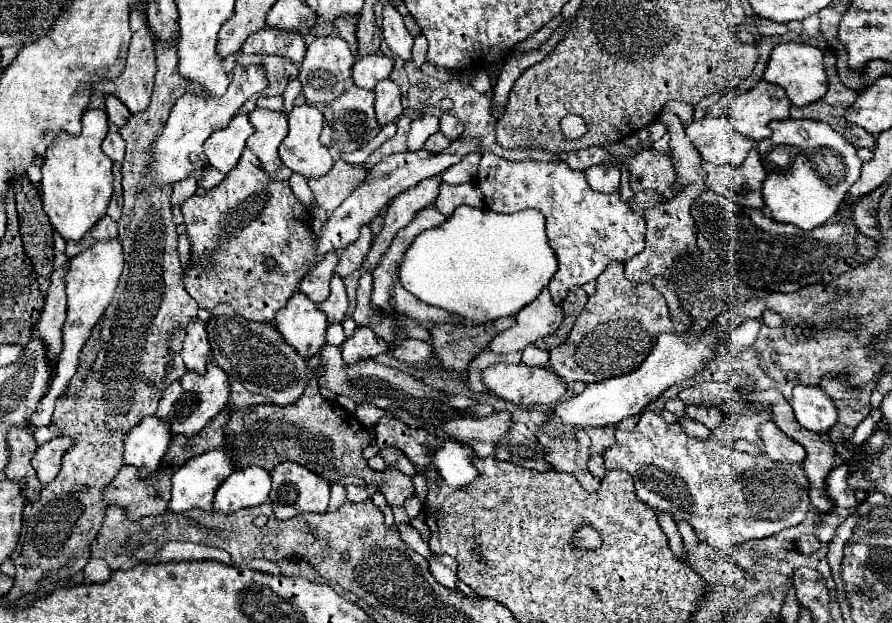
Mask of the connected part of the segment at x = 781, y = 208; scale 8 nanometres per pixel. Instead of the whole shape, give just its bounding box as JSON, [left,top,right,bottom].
[757,120,861,230]

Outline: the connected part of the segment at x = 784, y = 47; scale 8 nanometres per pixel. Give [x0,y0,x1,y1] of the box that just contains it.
[763,42,827,106]

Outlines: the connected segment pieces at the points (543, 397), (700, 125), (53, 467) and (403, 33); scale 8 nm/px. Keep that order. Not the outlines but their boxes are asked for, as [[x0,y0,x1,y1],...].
[[483,362,567,406],[685,116,757,166],[31,436,73,484],[383,2,413,62]]

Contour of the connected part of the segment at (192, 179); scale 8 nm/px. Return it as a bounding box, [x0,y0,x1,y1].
[171,168,205,206]

